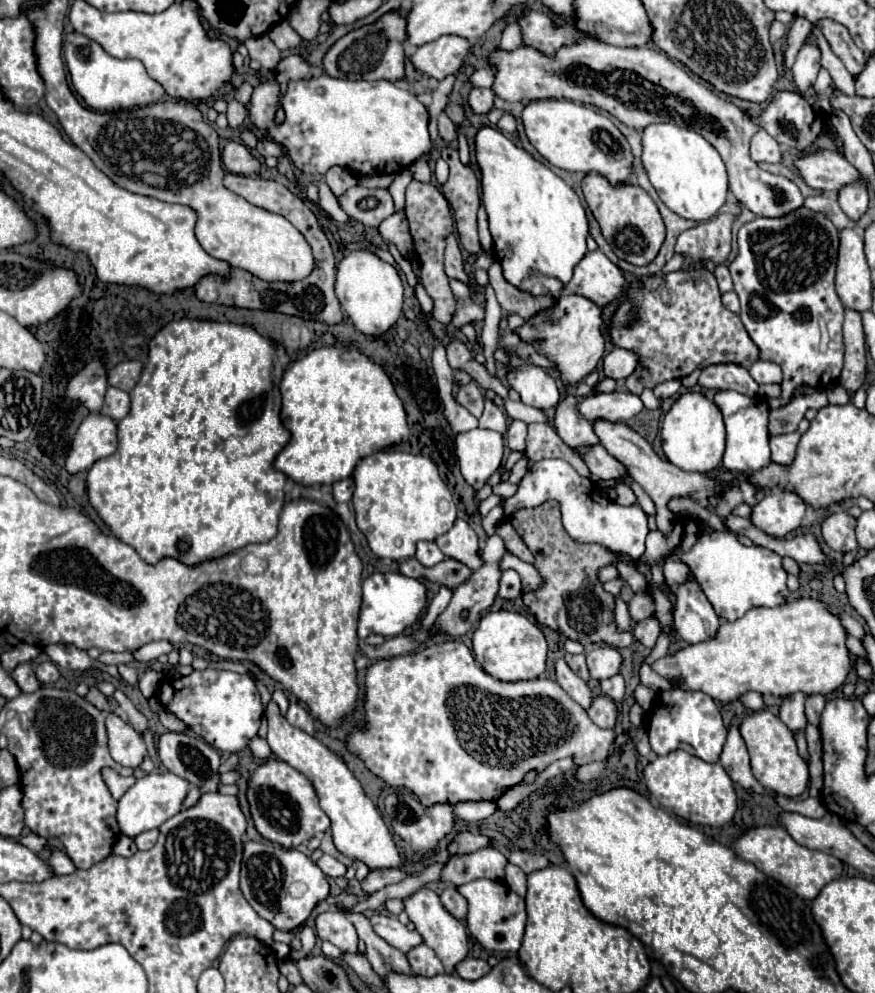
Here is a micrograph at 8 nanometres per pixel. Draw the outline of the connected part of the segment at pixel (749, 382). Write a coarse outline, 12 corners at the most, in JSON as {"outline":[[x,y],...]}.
{"outline":[[734,363],[702,369],[702,389],[758,395],[758,383]]}

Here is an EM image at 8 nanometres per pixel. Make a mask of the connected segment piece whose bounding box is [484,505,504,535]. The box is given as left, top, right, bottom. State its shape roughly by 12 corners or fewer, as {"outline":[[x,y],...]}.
{"outline":[[502,505],[484,517],[484,531],[492,535],[502,517]]}

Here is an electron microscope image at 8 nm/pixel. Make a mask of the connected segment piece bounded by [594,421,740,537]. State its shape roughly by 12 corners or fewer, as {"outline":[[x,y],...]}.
{"outline":[[594,421],[600,443],[656,503],[668,537],[670,499],[716,501],[740,479],[720,481],[662,461],[624,423]]}

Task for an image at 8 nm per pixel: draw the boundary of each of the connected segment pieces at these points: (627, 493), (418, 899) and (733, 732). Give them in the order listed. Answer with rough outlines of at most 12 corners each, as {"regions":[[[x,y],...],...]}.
{"regions":[[[618,483],[616,503],[636,505],[636,495],[628,485]],[[434,891],[404,899],[406,913],[446,973],[468,955],[466,927]],[[740,725],[730,727],[720,763],[736,785],[765,793],[752,775]]]}

